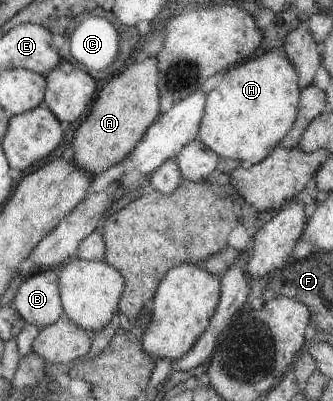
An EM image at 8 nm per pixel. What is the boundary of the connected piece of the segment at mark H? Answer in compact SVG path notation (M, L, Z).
M278 49L266 50L264 54L248 57L238 65L227 69L218 86L205 96L203 115L195 139L222 158L248 160L252 165L256 164L266 158L290 130L296 118L300 91L292 64L286 56L279 54Z

